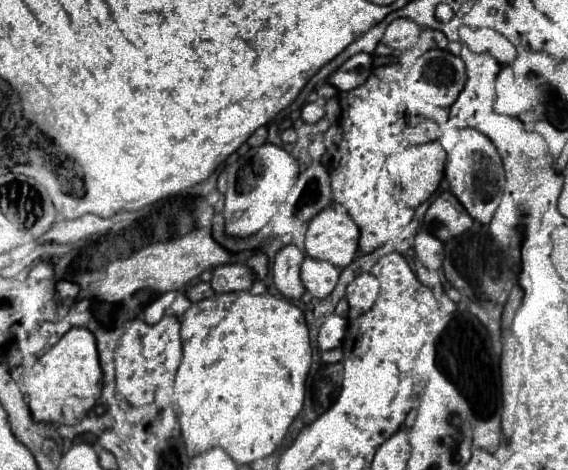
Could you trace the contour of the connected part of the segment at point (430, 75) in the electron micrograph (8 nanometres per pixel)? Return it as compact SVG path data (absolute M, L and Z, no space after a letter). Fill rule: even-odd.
M444 49L426 51L424 81L424 99L436 107L450 107L466 85L466 67L462 57L456 57Z

